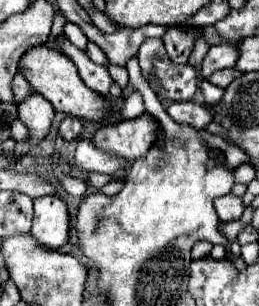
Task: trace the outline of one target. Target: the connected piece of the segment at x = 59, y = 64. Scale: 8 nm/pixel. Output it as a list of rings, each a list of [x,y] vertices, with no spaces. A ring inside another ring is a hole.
[[[46,43],[36,45],[34,49],[28,49],[20,57],[18,67],[24,79],[32,85],[32,89],[44,99],[48,99],[56,111],[64,111],[74,117],[84,117],[88,121],[102,121],[110,113],[110,105],[104,101],[104,97],[84,85],[84,81],[78,75],[76,65],[58,49],[52,49]]]

